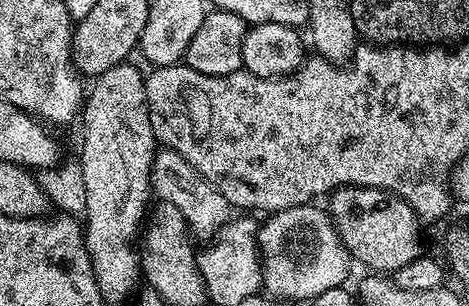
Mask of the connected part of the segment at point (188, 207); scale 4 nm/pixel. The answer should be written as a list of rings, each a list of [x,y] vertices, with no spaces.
[[[166,148],[160,149],[151,163],[151,189],[158,201],[173,204],[173,208],[181,212],[192,235],[199,237],[200,234],[206,240],[214,239],[233,214],[232,206],[213,184],[206,182],[181,155]]]

